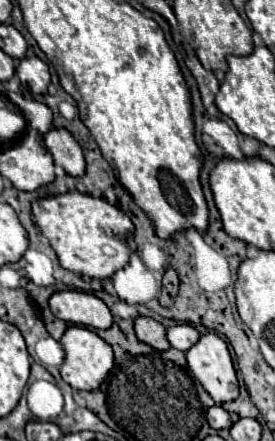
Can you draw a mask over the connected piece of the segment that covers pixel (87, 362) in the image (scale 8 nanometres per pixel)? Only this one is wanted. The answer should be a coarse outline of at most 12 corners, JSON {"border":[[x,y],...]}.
{"border":[[71,326],[61,378],[97,390],[113,366],[111,346]]}

